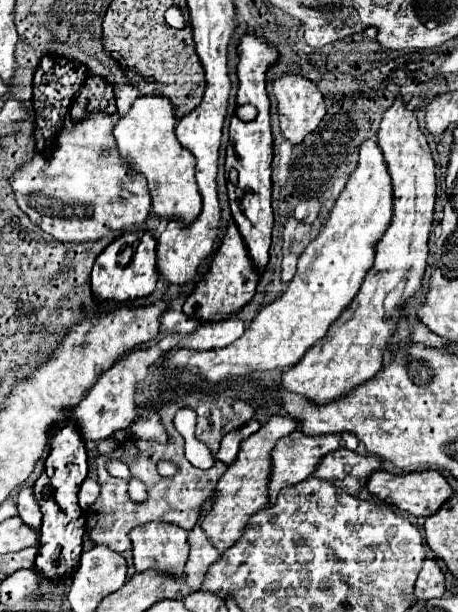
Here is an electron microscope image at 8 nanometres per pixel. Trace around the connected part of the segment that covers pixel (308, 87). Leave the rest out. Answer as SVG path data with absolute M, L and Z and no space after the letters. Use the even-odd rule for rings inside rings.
M285 73L273 83L281 131L291 143L301 143L303 137L319 125L325 115L325 103L319 87L301 75Z

